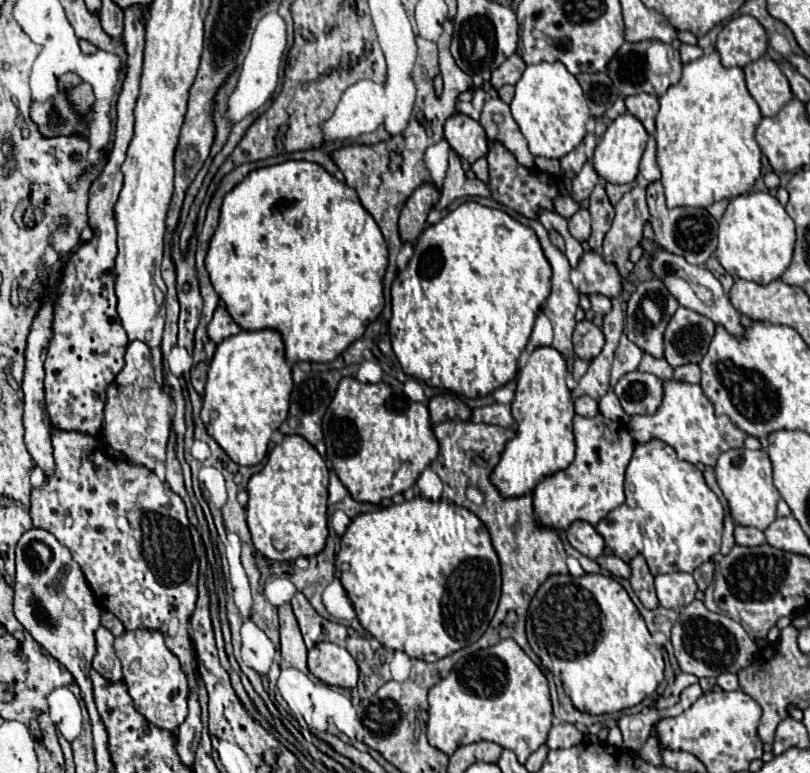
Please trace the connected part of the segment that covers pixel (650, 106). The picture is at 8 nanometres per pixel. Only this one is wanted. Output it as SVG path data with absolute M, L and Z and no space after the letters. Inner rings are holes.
M636 94L632 98L626 98L626 108L628 108L628 114L636 116L642 122L642 126L646 128L646 132L650 136L656 134L654 118L658 114L658 96L652 96L652 94Z

